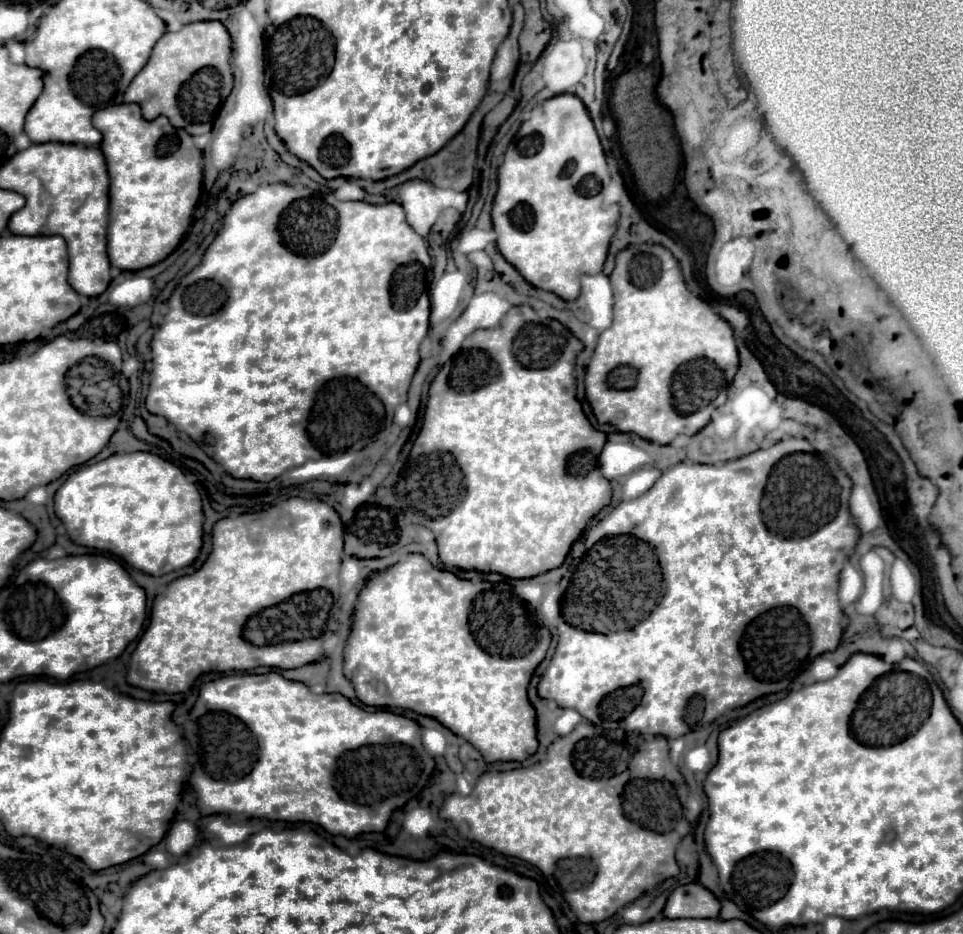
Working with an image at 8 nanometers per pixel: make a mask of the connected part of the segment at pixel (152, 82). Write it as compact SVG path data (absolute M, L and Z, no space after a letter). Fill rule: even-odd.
M191 22L183 24L182 26L177 27L177 30L175 31L169 30L157 40L157 44L155 44L155 48L153 48L153 52L151 52L149 62L147 62L145 68L131 80L129 88L127 88L125 94L123 94L123 100L125 100L125 102L135 102L135 104L139 104L139 106L141 106L141 114L143 114L145 120L155 120L157 116L163 114L163 116L169 118L169 122L171 122L175 128L183 128L183 130L187 130L191 136L207 134L207 132L211 132L213 122L215 122L215 118L217 118L217 112L219 112L219 108L221 108L221 104L223 104L223 94L229 94L229 92L231 92L233 74L231 74L229 60L231 60L231 38L229 38L229 34L227 34L227 30L225 30L225 26L223 26L221 22Z

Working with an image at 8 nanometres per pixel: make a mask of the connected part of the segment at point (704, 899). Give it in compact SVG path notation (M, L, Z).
M701 884L677 886L663 908L665 918L717 918L719 902Z

